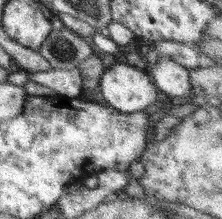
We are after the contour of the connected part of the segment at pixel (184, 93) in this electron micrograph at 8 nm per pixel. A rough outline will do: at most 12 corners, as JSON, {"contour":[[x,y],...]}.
{"contour":[[171,58],[149,68],[171,99],[191,96],[189,70]]}

